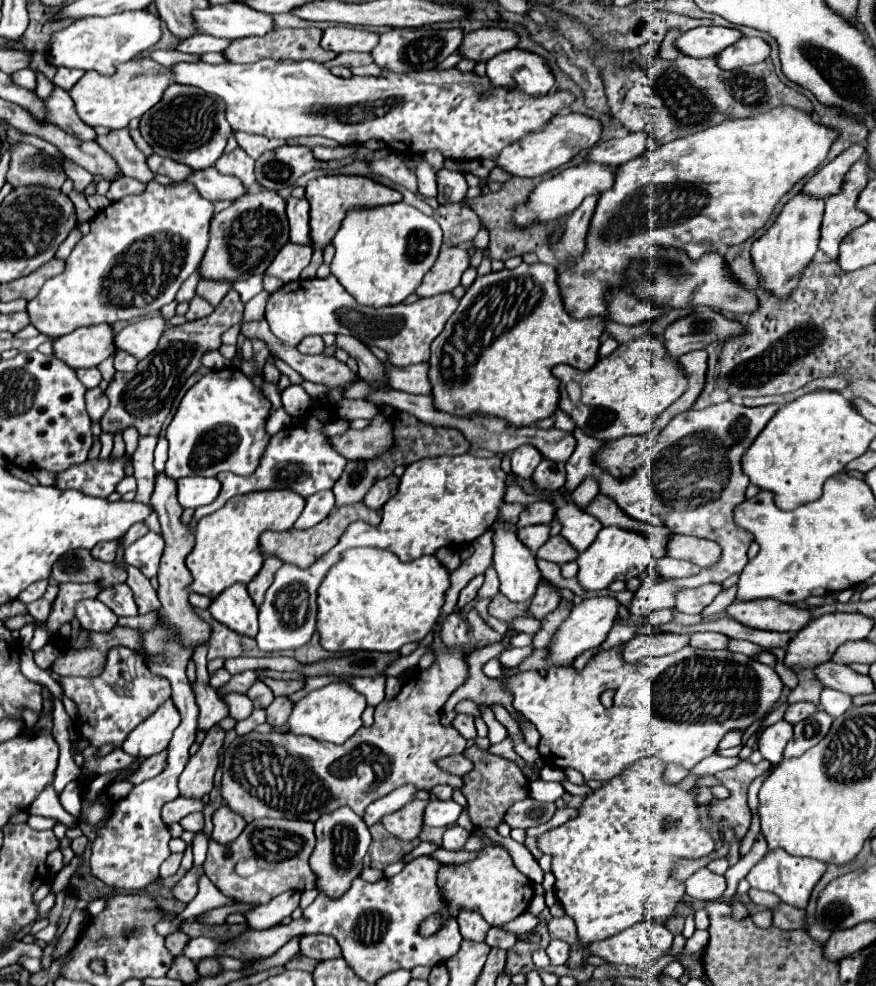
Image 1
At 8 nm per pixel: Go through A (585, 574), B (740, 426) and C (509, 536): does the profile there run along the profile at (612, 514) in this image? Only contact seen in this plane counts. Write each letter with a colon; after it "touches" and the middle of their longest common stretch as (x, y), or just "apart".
A: touches (624, 529)
B: touches (621, 508)
C: apart

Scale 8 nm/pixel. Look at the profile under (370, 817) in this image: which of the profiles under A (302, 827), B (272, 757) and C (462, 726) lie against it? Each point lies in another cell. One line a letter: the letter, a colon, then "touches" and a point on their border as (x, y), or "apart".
A: apart
B: touches (390, 793)
C: apart

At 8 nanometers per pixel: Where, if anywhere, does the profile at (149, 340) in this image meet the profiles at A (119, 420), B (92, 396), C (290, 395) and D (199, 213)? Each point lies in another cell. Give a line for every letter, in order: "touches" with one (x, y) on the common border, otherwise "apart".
A: touches (156, 344)
B: apart
C: apart
D: touches (139, 318)

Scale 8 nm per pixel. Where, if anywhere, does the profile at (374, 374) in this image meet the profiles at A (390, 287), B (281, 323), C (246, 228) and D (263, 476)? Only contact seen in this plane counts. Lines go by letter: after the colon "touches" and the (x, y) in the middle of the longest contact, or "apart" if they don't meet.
A: apart
B: touches (355, 337)
C: apart
D: apart

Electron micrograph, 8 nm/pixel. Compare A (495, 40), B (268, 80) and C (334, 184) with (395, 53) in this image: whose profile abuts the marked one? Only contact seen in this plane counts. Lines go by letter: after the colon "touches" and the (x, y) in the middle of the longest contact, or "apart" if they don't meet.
A: touches (461, 42)
B: touches (406, 71)
C: apart

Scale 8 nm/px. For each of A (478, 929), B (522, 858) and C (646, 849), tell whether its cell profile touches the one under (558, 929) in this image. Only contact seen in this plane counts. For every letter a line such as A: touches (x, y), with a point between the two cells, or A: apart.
A: apart
B: apart
C: touches (575, 927)

